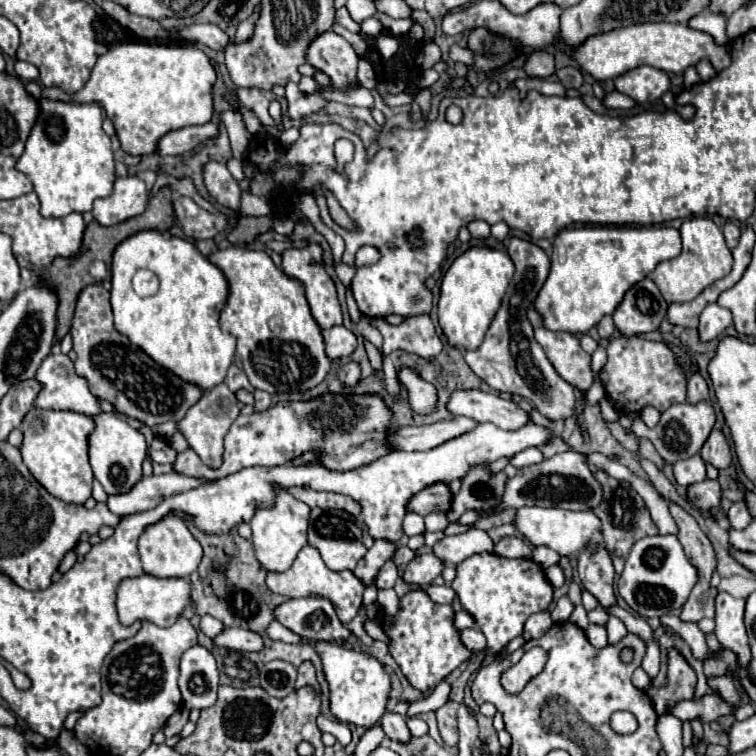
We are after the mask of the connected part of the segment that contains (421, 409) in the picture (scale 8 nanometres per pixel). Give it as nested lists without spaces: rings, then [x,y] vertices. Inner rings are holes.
[[[413,367],[399,369],[399,381],[407,389],[409,405],[419,415],[431,415],[437,409],[437,389],[433,383],[425,381]]]

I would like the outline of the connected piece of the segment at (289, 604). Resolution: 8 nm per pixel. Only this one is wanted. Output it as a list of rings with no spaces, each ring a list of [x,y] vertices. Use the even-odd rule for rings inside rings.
[[[323,597],[287,599],[273,615],[289,631],[309,641],[343,641],[352,634],[337,619],[331,601]]]

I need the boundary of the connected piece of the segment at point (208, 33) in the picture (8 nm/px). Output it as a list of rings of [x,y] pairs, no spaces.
[[[211,23],[173,29],[173,33],[179,33],[183,39],[189,39],[189,41],[199,41],[211,49],[225,49],[229,45],[227,33],[221,31],[217,25],[211,25]]]

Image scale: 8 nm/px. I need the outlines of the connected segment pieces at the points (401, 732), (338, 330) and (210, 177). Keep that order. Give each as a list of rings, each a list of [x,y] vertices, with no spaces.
[[[387,711],[383,717],[381,717],[381,727],[383,727],[383,731],[385,731],[385,735],[389,737],[389,739],[393,739],[393,741],[401,741],[401,743],[405,743],[405,741],[409,741],[409,729],[407,729],[407,725],[405,725],[405,717],[403,715],[397,715],[397,713],[391,713],[391,711]]]
[[[343,325],[325,329],[323,331],[323,339],[325,339],[325,351],[327,351],[329,359],[349,357],[355,351],[355,347],[357,347],[355,333],[345,329]]]
[[[207,163],[205,165],[205,185],[209,193],[225,207],[237,211],[239,209],[239,199],[241,199],[241,189],[237,181],[231,177],[225,165],[221,163]]]

